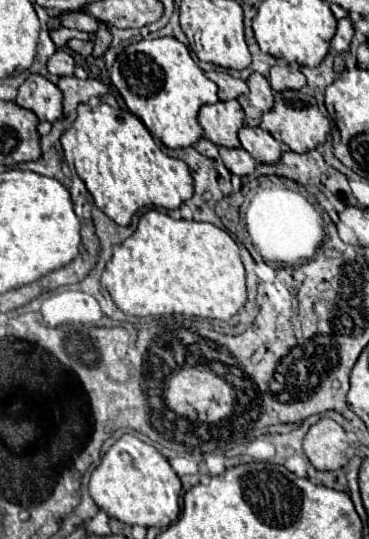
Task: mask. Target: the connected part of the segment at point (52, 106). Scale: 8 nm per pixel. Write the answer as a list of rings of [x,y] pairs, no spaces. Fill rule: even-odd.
[[[30,74],[18,88],[18,98],[16,98],[20,106],[32,110],[40,120],[48,122],[60,118],[62,100],[64,94],[60,94],[60,88],[40,74]]]

